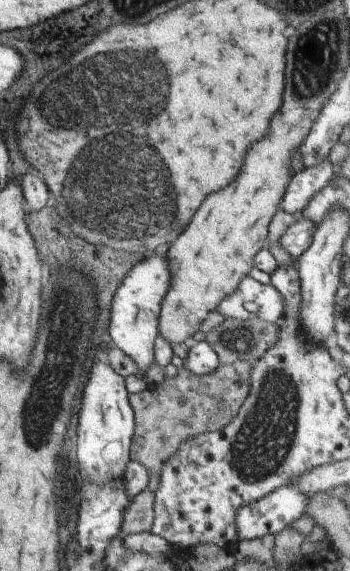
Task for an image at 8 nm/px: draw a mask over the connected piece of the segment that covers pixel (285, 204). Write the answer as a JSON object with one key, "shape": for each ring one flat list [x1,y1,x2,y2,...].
{"shape":[[329,160,296,172,281,200,280,210,298,217,310,199,330,182,332,175,332,163]]}

